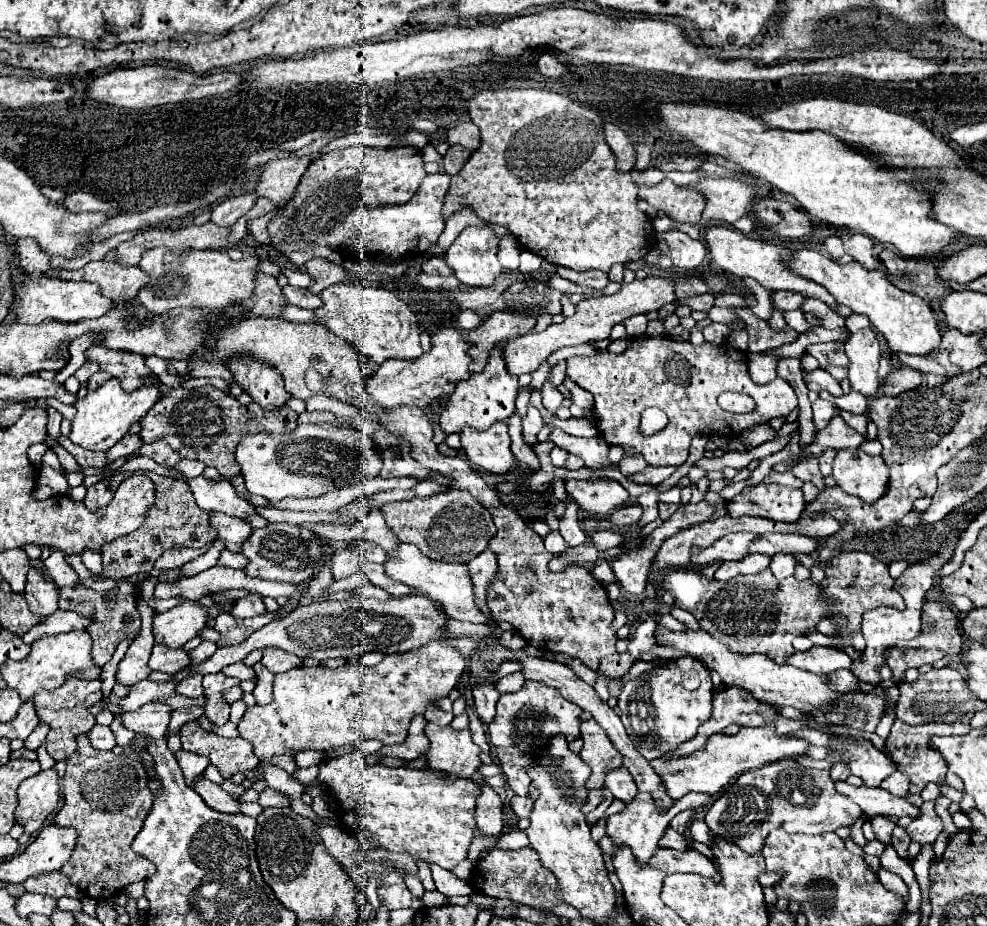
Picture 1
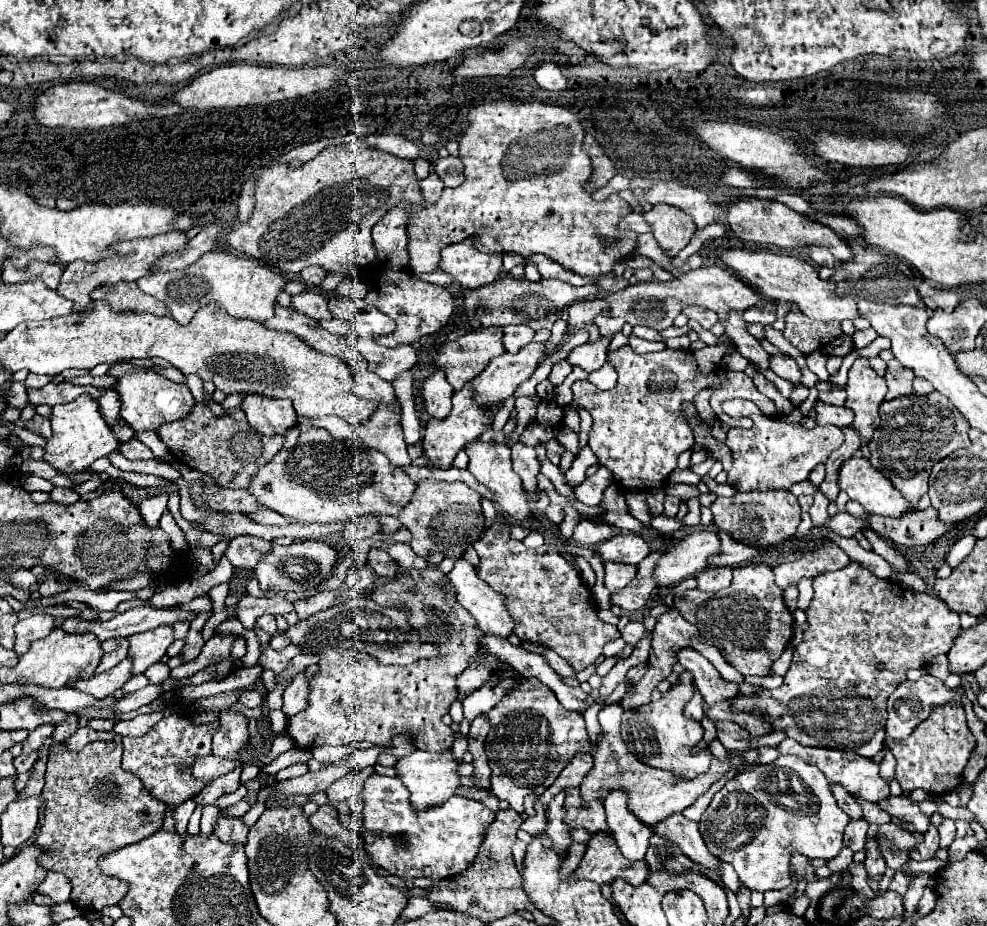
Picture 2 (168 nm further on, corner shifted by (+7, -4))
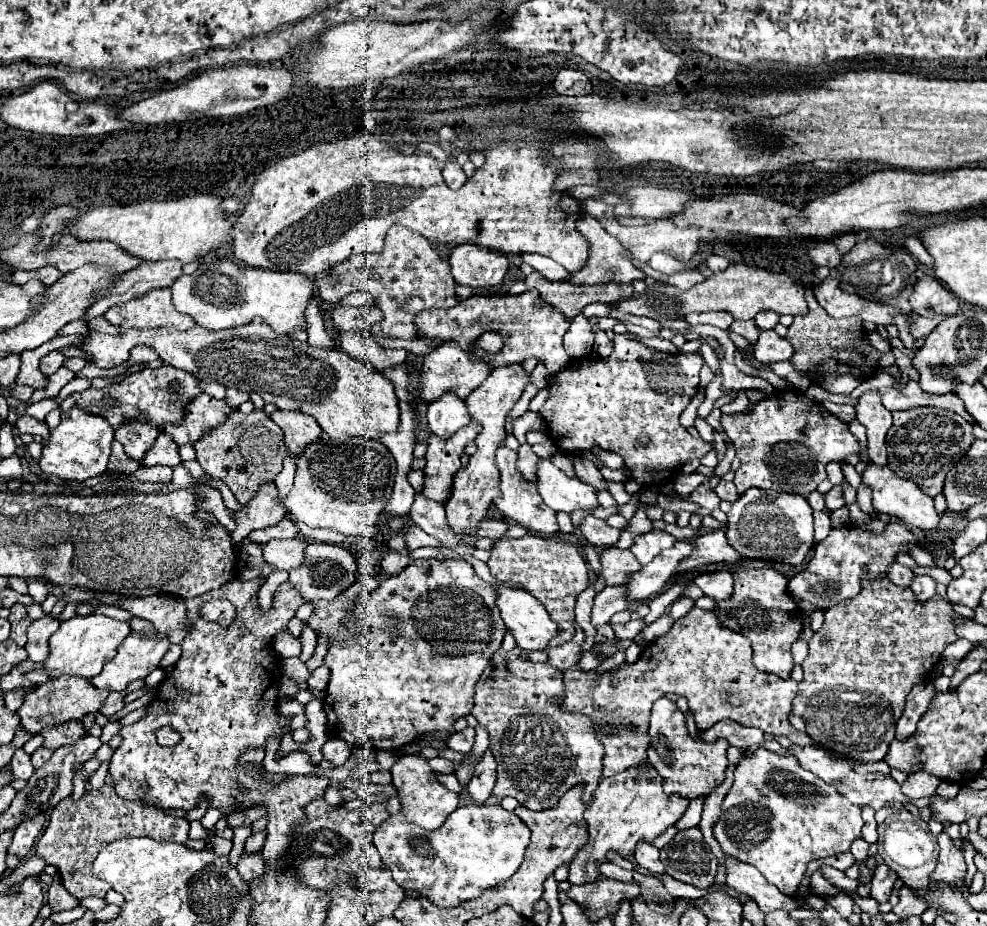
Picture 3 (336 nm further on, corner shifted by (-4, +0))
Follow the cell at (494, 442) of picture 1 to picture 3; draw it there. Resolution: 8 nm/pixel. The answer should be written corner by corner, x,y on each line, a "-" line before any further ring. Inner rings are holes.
501,446
497,450
497,468
499,468
499,496
495,498
495,506
501,510
501,514
509,516
511,520
515,520
517,524
521,524
523,528
527,530
533,530
533,532
539,532
541,536
549,536
549,534
555,534
559,532
559,526
555,522
555,512
543,502
543,498
539,496
537,488
533,482
525,480
523,474
517,470
517,460
519,460
519,454

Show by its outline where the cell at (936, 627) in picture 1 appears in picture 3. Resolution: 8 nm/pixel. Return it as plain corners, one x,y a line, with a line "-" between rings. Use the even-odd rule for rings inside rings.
889,578
863,580
861,592
851,602
841,602
825,612
821,630
809,640
809,656
803,660
803,680
799,682
793,700
793,714
803,718
807,734
813,742
845,754
859,764
875,764
885,758
891,740
895,738
895,722
899,720
905,696
915,682
927,678
939,664
947,644
959,640
955,622
963,618
953,610
953,604
941,596
919,602
911,588
893,584

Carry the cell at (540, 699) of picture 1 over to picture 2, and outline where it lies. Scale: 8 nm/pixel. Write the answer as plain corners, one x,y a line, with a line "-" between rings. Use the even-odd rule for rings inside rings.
522,678
490,712
484,714
490,722
490,732
484,742
488,764
492,768
492,792
510,804
516,812
524,812
524,798
528,794
540,796
548,786
554,784
554,780
560,776
564,766
580,752
592,754
594,744
590,742
590,736
586,732
586,722
580,714
572,714
570,710
564,710
560,702
556,700
554,692
544,686
538,678

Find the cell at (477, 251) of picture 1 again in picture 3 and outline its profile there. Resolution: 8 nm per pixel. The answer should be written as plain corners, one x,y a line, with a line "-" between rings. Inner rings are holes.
459,244
449,254
449,266
455,282
471,288
485,288
505,278
509,260
505,254
475,244

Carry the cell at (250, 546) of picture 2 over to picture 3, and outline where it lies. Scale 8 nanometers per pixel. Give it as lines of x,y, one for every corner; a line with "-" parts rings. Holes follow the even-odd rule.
269,540
263,544
263,558
279,570
291,570
303,562
305,542
301,540

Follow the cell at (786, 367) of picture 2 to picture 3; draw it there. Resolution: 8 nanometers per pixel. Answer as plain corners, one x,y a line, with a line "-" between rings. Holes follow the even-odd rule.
763,330
759,334
759,340
755,344
755,358
763,364
773,364
781,360
791,360
793,356
793,346
777,336
775,330

